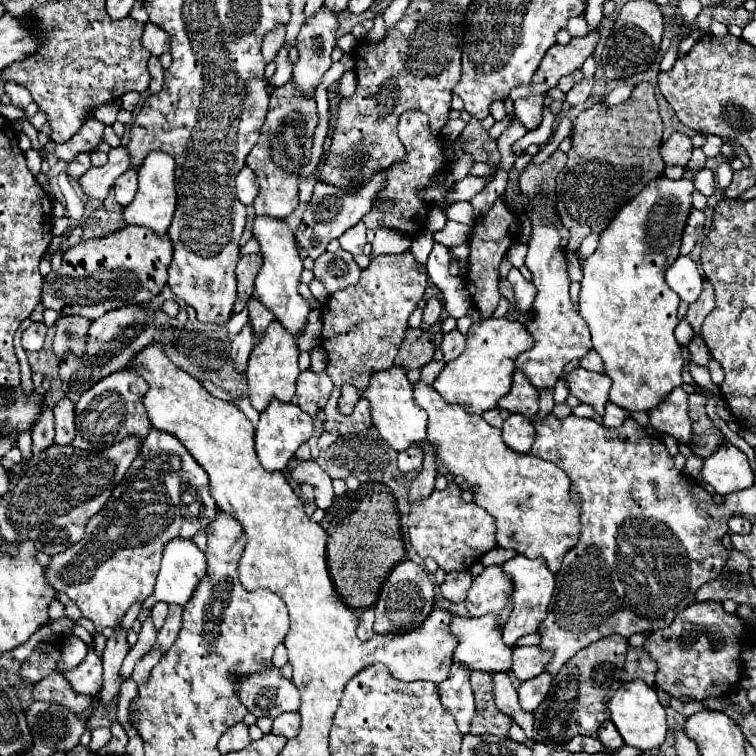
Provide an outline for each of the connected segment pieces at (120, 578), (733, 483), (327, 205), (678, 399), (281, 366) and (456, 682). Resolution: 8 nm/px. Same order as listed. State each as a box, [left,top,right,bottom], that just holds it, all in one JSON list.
[[46,429,218,633],[698,441,754,495],[296,171,384,259],[650,387,692,443],[246,321,300,413],[440,663,474,733]]

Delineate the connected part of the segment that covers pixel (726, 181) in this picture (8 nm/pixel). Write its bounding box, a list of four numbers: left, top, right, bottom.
[716,162,733,193]

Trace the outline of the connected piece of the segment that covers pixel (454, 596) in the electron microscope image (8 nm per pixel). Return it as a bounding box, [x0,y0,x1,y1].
[440,571,472,603]

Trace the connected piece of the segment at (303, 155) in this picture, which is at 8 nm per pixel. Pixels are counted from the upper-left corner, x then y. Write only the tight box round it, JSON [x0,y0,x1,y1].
[246,79,318,219]

